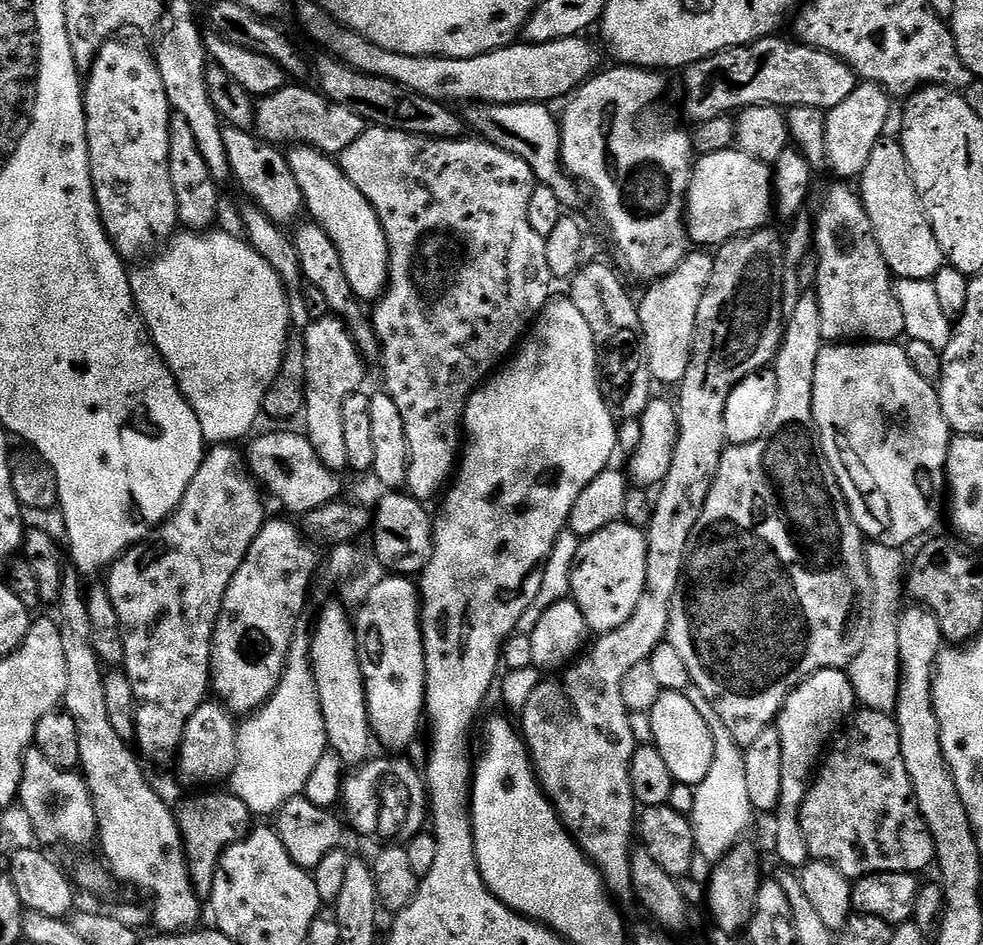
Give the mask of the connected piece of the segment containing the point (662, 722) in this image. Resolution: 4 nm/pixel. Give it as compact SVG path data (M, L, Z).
M661 691L658 702L650 713L652 743L658 754L662 754L666 767L677 784L700 784L702 778L710 774L710 762L714 762L714 728L713 725L708 725L709 717L700 713L701 705L697 704L684 692Z

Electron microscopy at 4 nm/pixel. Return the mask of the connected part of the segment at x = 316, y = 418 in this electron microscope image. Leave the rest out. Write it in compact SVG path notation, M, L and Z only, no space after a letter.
M327 314L321 320L313 319L303 329L305 336L305 390L302 419L310 446L332 472L343 473L346 462L346 441L342 431L342 406L350 394L361 391L364 385L366 361L356 347L347 323L335 314Z

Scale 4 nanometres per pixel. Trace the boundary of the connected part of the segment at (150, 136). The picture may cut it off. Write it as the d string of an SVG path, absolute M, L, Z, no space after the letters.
M124 38L107 40L100 47L92 67L87 69L82 91L84 114L88 121L88 161L100 220L117 252L125 258L131 258L155 236L171 237L178 228L178 202L174 198L174 186L170 186L168 169L168 127L172 125L174 115L172 105L166 98L162 74L158 74L155 59L149 53L147 56L138 45L127 44Z

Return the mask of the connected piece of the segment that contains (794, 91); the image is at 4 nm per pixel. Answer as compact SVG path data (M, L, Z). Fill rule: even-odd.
M779 35L763 36L752 44L727 48L688 65L682 72L685 114L692 122L699 122L767 104L781 110L827 110L842 106L842 102L855 92L858 77L845 60L821 48L780 39Z

